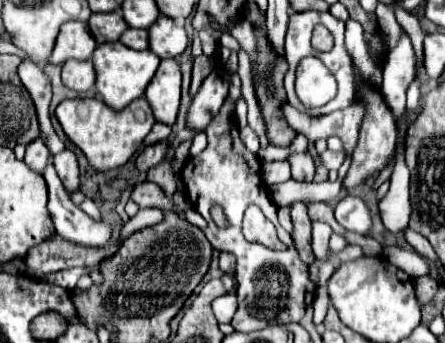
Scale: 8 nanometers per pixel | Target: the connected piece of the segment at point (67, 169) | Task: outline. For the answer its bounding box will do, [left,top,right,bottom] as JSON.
[53,149,79,193]

